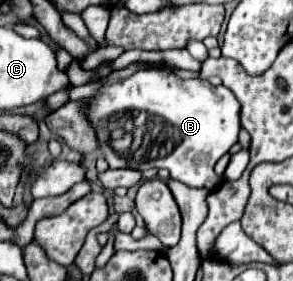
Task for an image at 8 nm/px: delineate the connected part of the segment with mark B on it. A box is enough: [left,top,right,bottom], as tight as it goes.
[86,70,242,190]

